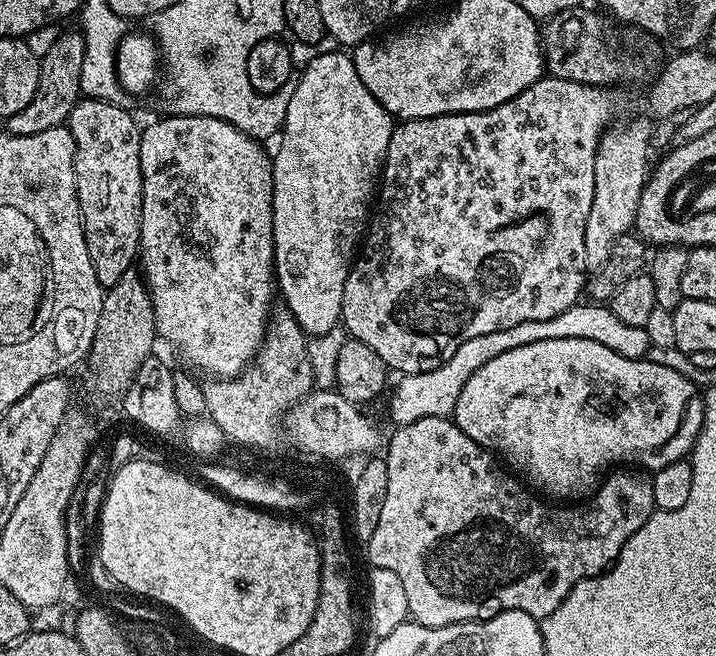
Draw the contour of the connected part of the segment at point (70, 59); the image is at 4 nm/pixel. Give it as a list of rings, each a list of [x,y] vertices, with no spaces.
[[[64,32],[45,52],[40,59],[40,81],[30,104],[25,109],[19,110],[6,120],[7,131],[14,136],[38,134],[42,130],[59,128],[65,123],[70,110],[81,99],[80,79],[86,72],[86,55],[89,53],[86,36],[80,32]]]

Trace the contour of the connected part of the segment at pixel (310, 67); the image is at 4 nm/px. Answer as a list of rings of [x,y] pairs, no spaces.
[[[344,50],[336,51],[340,52],[317,51],[314,62],[303,65],[301,72],[304,73],[301,74],[300,81],[298,81],[298,76],[287,93],[286,118],[284,119],[283,129],[278,136],[280,145],[277,146],[276,152],[274,148],[274,155],[272,156],[272,221],[274,222],[274,246],[276,247],[276,278],[282,285],[283,303],[288,305],[288,309],[294,314],[298,326],[309,337],[326,334],[331,328],[337,327],[341,323],[342,294],[346,290],[348,269],[354,263],[358,245],[365,235],[366,225],[370,220],[368,203],[371,200],[373,203],[374,193],[378,188],[378,177],[381,175],[384,166],[384,155],[388,152],[394,127],[394,117],[380,105],[378,98],[374,98],[374,94],[370,94],[370,90],[366,90],[366,86],[360,84],[358,70],[352,68],[351,55]]]

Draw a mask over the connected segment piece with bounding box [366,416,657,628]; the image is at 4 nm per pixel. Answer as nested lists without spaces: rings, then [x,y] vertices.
[[[447,416],[418,418],[416,422],[399,425],[395,431],[396,433],[386,440],[386,448],[388,444],[386,459],[390,474],[390,482],[386,486],[386,502],[382,502],[382,514],[378,517],[378,526],[374,526],[374,534],[366,542],[366,548],[369,565],[372,568],[394,570],[394,574],[398,574],[398,579],[402,581],[402,587],[406,590],[408,615],[422,626],[441,628],[451,624],[467,624],[470,620],[489,620],[506,610],[522,610],[538,622],[542,622],[547,616],[554,614],[554,610],[558,610],[558,606],[564,601],[566,594],[570,594],[575,584],[591,576],[599,576],[601,572],[611,568],[624,543],[652,517],[653,512],[657,511],[651,479],[636,470],[616,470],[605,475],[600,487],[575,506],[547,508],[544,505],[547,503],[539,495],[533,494],[511,471],[501,467],[493,453],[478,446],[474,438],[462,434],[455,419]]]

